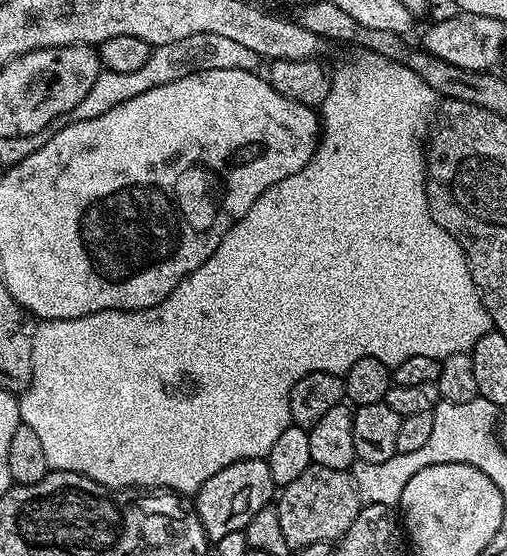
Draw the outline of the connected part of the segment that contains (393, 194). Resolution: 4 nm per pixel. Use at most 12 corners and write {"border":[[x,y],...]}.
{"border":[[357,54],[163,302],[34,327],[50,469],[196,494],[314,370],[491,331]]}

